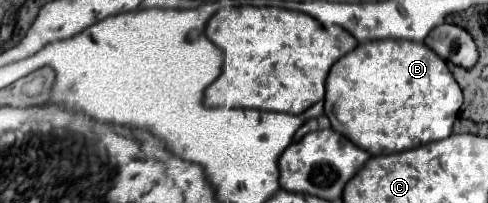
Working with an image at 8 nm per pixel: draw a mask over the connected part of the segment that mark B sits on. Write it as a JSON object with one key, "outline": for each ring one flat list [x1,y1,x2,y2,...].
{"outline":[[373,40,359,44,353,52,337,60,327,76,325,114,331,120,333,130,345,138,351,138,351,142,373,156,411,150,451,136,461,104,463,94,459,84,453,80,447,62,429,50,423,42]]}

